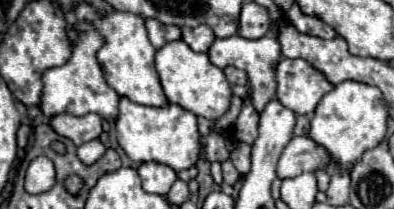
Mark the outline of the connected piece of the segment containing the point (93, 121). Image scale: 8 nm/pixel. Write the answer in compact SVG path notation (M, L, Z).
M55 114L49 118L49 126L59 134L69 138L75 146L81 146L89 140L99 138L103 132L103 120L97 114L85 114L85 116L73 116L73 114Z

